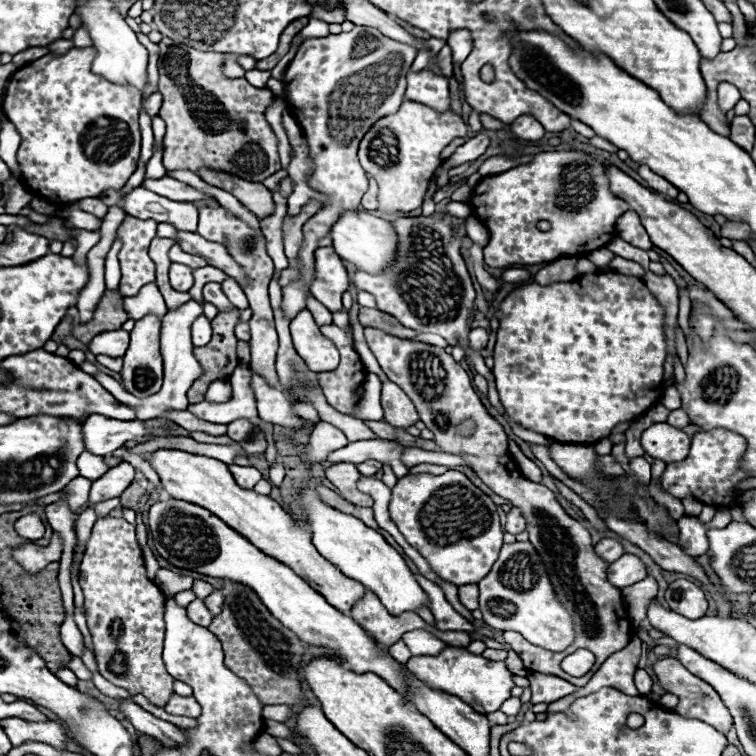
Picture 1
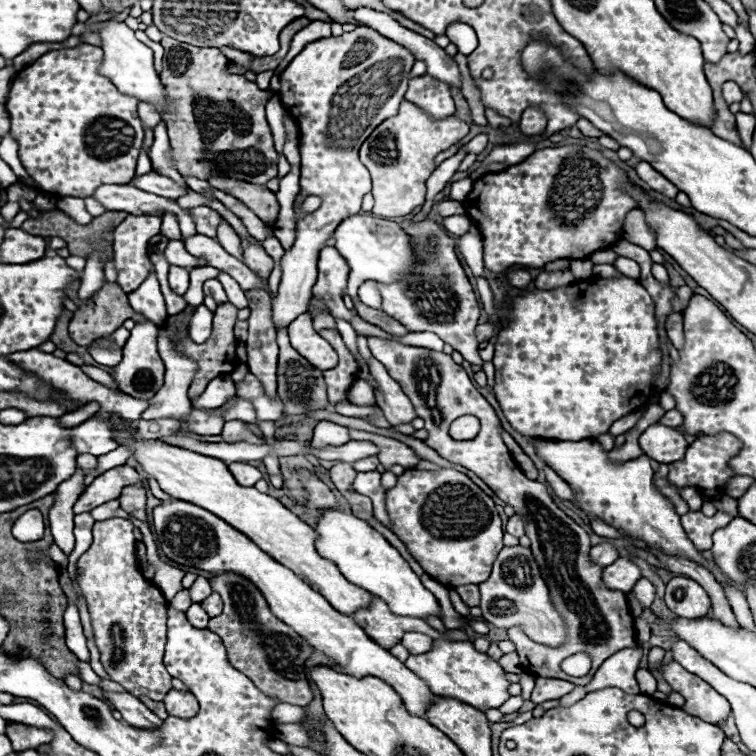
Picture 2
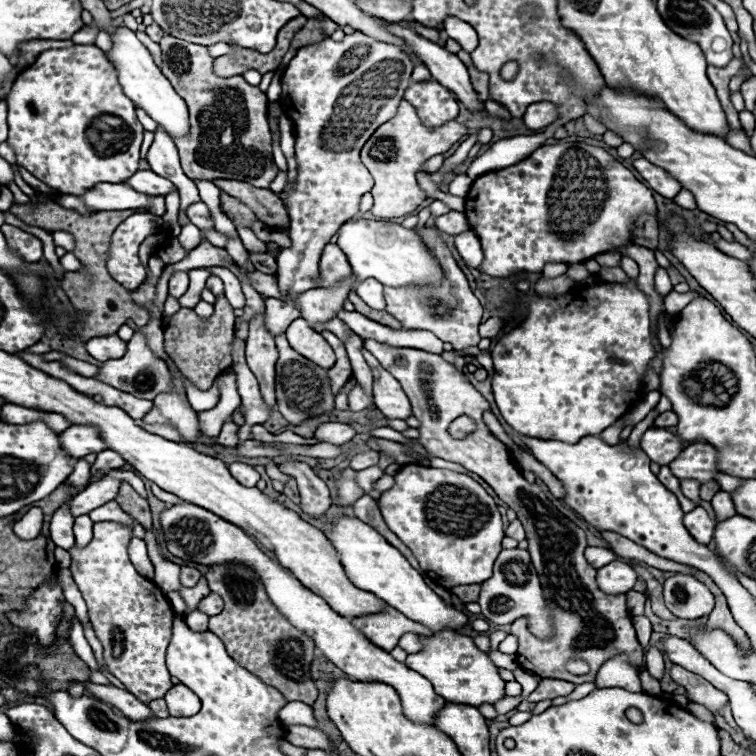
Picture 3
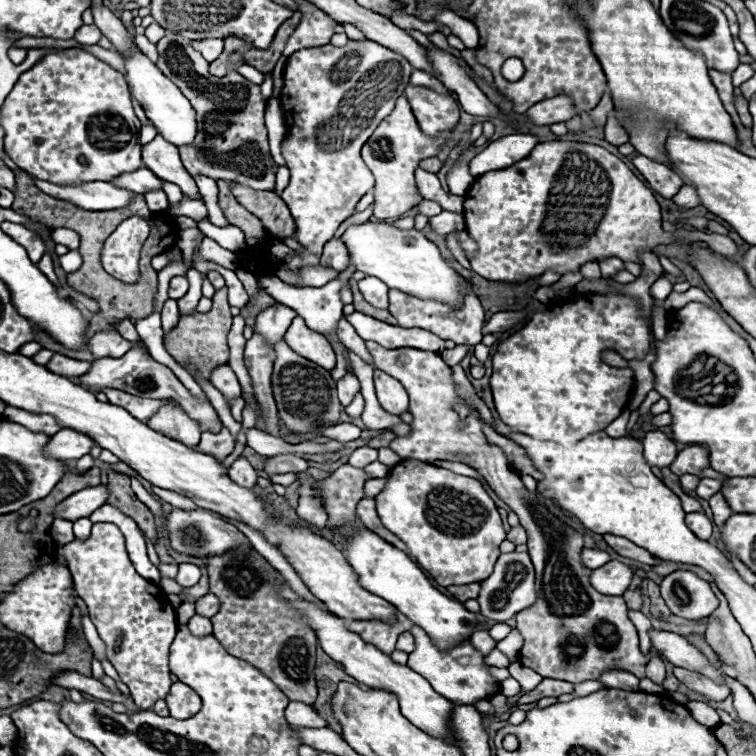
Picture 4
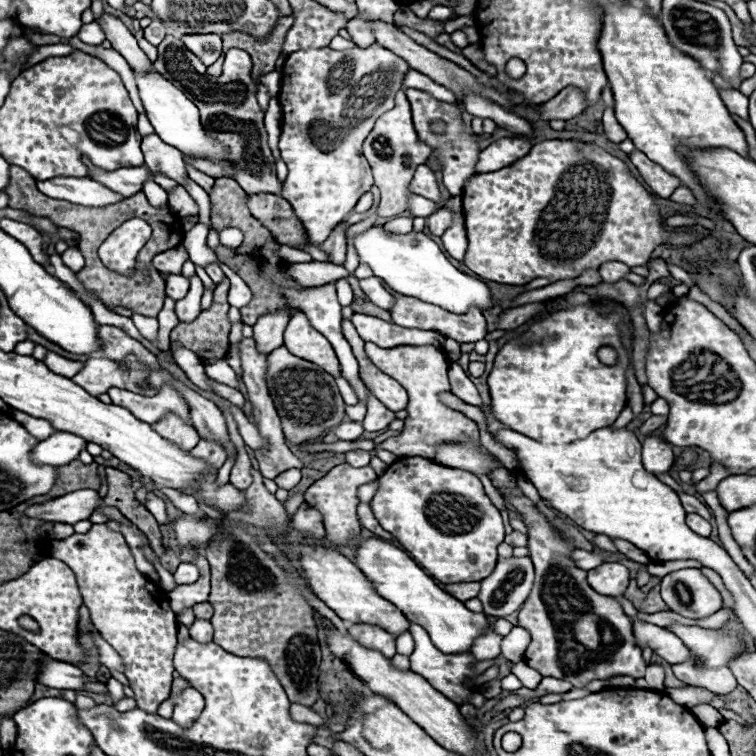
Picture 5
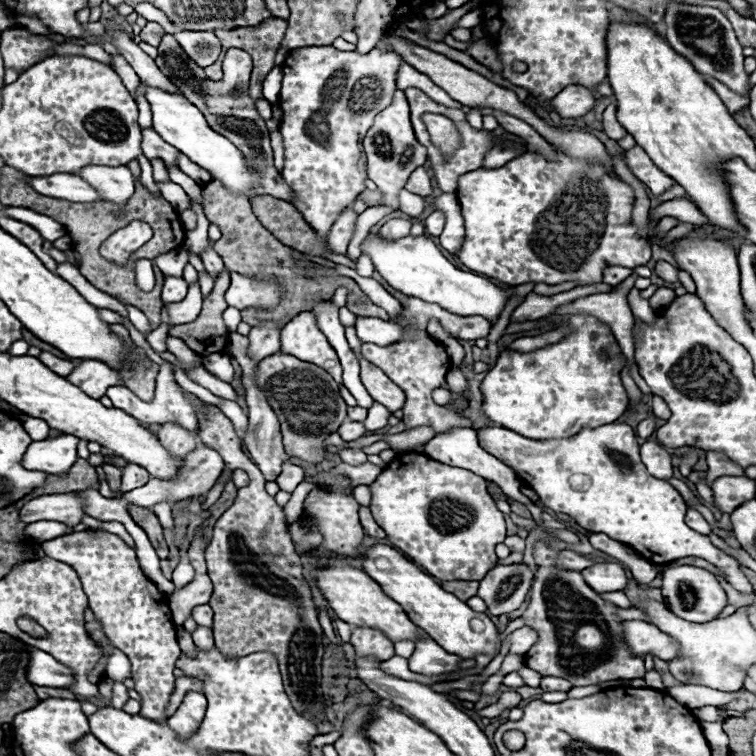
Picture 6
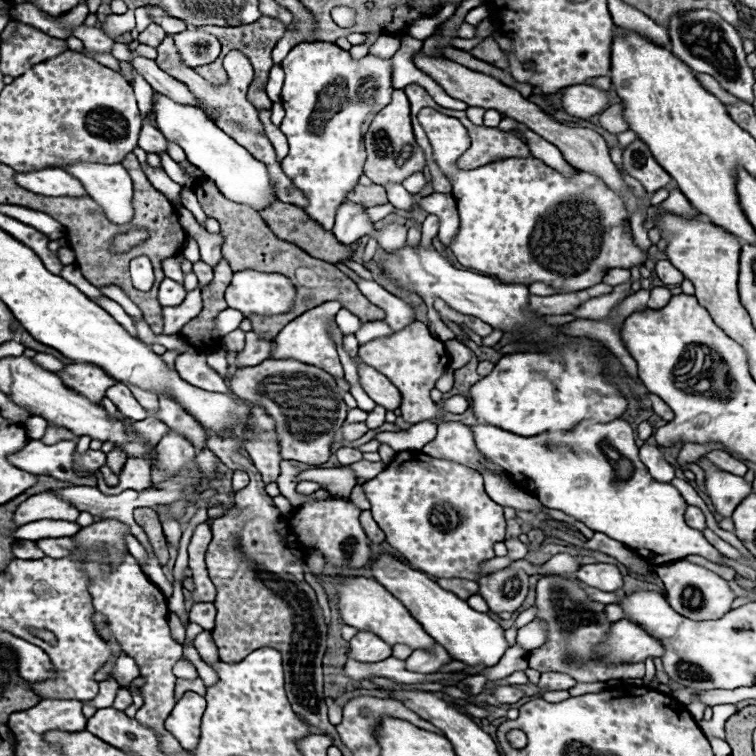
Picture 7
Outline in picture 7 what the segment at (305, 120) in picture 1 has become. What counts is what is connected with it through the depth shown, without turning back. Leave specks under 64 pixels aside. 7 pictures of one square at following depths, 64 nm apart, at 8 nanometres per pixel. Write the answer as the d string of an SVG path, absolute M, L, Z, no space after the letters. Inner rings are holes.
M304 42L290 50L290 54L280 64L286 72L286 80L282 86L282 106L286 116L280 124L280 130L288 138L288 156L282 160L282 170L288 178L292 178L294 186L298 186L308 198L308 206L304 212L318 222L324 230L334 226L334 216L338 206L348 200L348 192L358 186L360 176L364 174L364 142L362 136L368 132L372 118L390 102L392 94L392 60L378 56L364 56L360 60L352 58L350 52L338 48L336 44L326 42ZM248 332L246 334L246 346L236 356L238 368L256 366L256 362L262 362L264 358L270 358L272 350L274 350L274 338L262 338L256 332Z

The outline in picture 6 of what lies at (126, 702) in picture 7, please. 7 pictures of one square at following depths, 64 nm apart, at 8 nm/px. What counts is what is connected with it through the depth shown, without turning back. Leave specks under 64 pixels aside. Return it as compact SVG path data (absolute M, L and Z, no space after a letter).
M114 682L112 686L112 706L114 708L122 708L122 704L128 700L128 692L126 686L122 682Z

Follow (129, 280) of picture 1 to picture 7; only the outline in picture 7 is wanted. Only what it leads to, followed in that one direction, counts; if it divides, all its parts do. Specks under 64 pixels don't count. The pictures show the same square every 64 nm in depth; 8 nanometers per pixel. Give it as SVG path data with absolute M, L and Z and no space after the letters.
M134 228L126 234L118 234L114 240L112 240L112 246L110 250L112 252L126 252L134 246L138 246L140 242L144 242L144 238L148 238L148 232L144 228Z

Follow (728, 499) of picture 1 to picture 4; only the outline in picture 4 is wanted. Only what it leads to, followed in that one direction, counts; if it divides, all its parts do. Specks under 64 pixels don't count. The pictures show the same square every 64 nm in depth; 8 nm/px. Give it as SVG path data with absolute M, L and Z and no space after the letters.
M688 446L680 450L676 460L670 464L670 470L678 476L684 474L700 476L704 468L710 468L710 452L706 446Z

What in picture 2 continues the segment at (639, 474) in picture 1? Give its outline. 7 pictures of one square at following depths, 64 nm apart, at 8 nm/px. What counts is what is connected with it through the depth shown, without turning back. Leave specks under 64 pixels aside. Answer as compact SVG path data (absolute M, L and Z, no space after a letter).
M542 440L536 446L538 456L552 468L560 478L564 478L574 494L578 496L578 506L590 516L602 518L612 528L622 528L638 540L648 542L654 548L662 548L666 554L682 554L700 566L708 566L702 552L698 552L692 542L686 538L680 516L674 512L674 506L656 492L652 484L652 468L648 456L628 460L620 466L610 464L608 452L600 448L596 440L580 442L558 442Z

